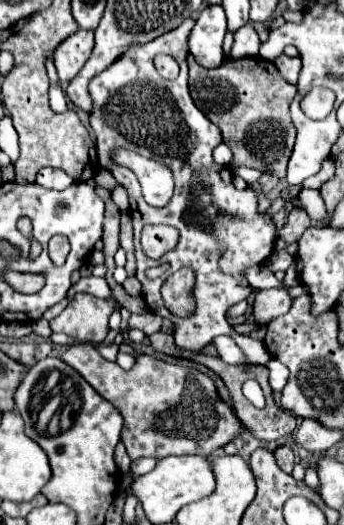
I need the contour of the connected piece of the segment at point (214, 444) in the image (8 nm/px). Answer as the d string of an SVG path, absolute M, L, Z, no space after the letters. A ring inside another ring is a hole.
M92 345L68 347L68 349L64 349L62 359L70 367L74 367L106 401L110 401L120 411L120 415L124 417L122 441L126 445L130 459L140 459L140 457L164 459L168 455L210 457L210 453L214 449L220 449L230 439L234 439L238 431L242 431L242 425L236 419L234 411L218 397L214 381L208 375L202 375L196 369L172 365L172 363L166 363L166 361L150 357L150 355L140 355L136 359L136 365L130 371L124 371L116 363L106 361Z

